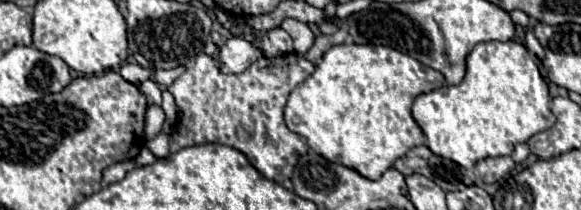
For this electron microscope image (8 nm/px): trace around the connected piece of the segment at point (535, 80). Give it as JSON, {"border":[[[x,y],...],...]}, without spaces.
{"border":[[[482,42],[466,60],[466,76],[458,86],[442,86],[440,90],[420,94],[414,100],[412,116],[422,128],[432,154],[452,160],[464,168],[474,168],[482,158],[510,156],[516,144],[528,142],[538,132],[554,126],[554,114],[550,112],[548,84],[542,78],[537,59],[522,44],[516,42]]]}

